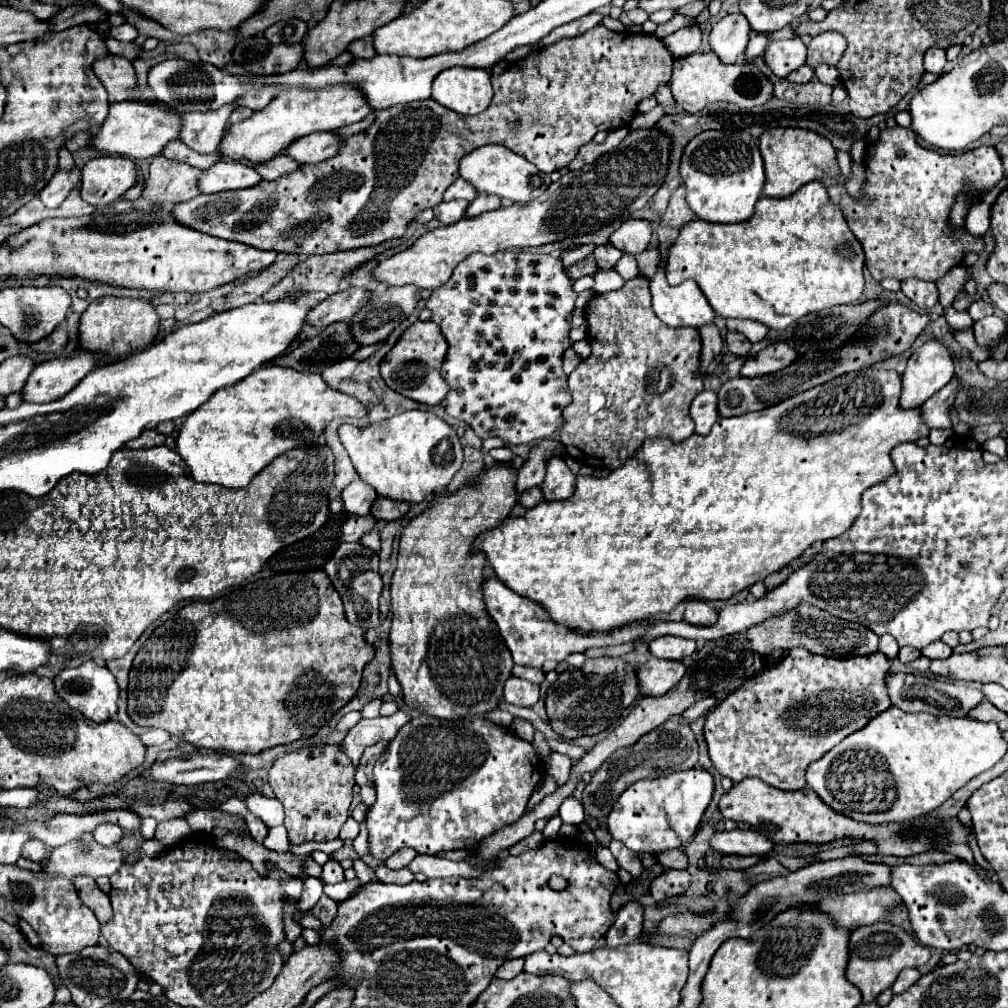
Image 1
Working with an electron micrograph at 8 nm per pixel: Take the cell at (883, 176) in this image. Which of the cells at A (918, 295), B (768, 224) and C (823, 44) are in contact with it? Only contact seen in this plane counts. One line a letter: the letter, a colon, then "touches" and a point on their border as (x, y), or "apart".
A: touches (919, 279)
B: touches (848, 225)
C: apart

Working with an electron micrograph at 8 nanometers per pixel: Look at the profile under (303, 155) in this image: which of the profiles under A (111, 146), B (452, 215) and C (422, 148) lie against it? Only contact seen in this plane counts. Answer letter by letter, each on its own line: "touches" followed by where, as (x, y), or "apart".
A: apart
B: apart
C: touches (326, 159)

